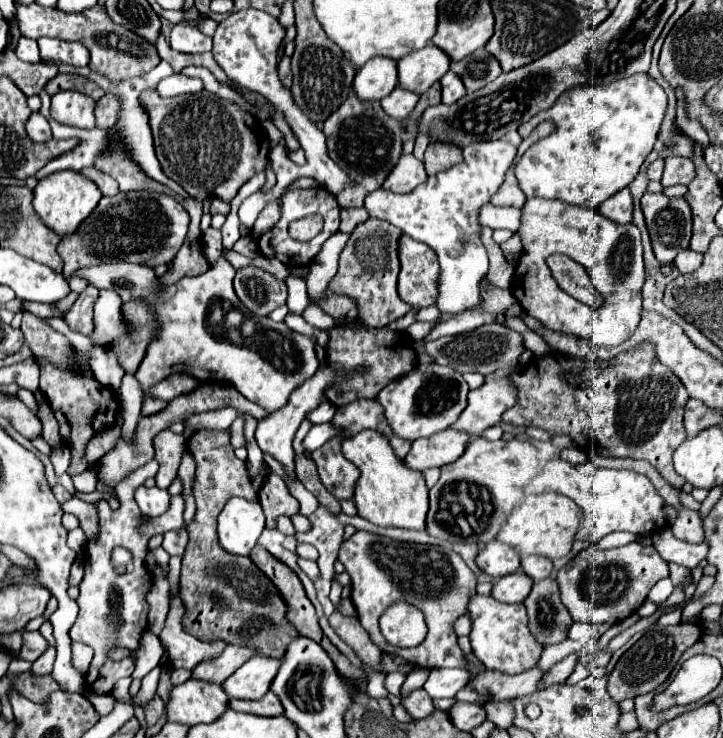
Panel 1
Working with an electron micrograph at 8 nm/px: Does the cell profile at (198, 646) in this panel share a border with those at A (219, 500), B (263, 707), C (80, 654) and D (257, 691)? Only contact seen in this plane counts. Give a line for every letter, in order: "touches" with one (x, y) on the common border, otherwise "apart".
A: touches (191, 634)
B: apart
C: apart
D: apart

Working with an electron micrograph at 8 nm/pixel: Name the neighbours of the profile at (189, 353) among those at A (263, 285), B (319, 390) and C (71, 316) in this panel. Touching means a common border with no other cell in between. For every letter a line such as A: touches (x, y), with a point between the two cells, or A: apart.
A: touches (240, 299)
B: touches (294, 390)
C: touches (94, 286)

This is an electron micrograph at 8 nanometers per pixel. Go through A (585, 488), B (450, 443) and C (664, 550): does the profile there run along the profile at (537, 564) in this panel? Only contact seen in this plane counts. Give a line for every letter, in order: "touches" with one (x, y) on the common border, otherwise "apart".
A: apart
B: apart
C: apart

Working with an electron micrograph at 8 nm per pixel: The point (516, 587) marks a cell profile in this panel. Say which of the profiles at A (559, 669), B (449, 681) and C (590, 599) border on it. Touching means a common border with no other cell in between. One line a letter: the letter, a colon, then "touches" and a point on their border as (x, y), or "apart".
A: apart
B: apart
C: apart

